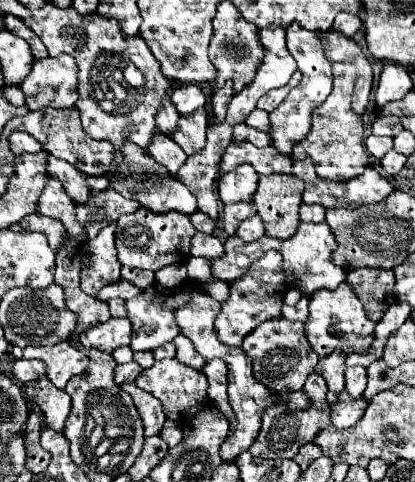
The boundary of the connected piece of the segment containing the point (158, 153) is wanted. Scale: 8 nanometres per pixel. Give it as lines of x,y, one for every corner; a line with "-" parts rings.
155,128
155,138
151,138
151,146
147,148
147,152
151,152
151,156
159,164
163,164
171,172
171,176
175,176
175,172
179,170
179,166
183,166
187,158
177,142
167,138
165,134
159,134
159,128

